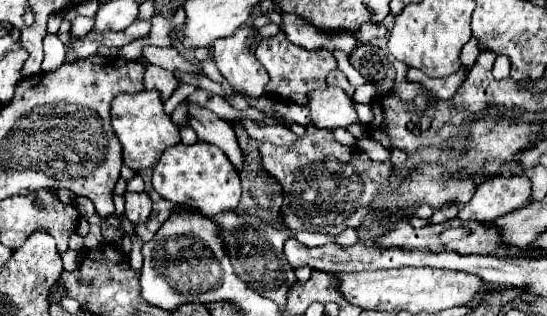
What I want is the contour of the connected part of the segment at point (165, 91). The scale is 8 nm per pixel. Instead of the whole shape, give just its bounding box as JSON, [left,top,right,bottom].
[145,65,179,101]

